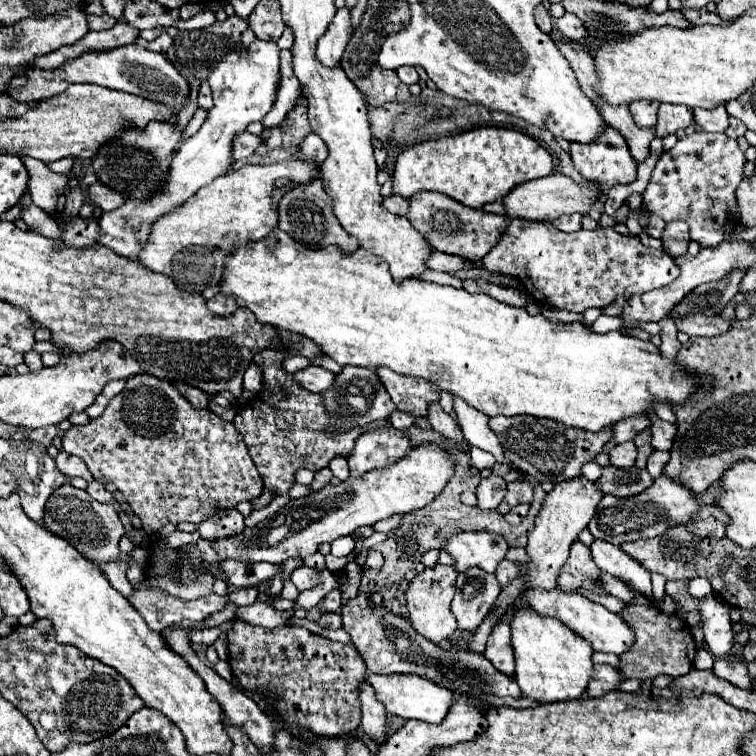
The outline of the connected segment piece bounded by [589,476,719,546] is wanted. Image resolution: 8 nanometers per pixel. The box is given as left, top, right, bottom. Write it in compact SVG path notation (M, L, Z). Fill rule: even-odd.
M659 476L653 480L653 484L645 492L641 492L637 496L617 498L617 496L605 494L601 498L601 504L597 506L593 520L589 522L589 530L595 538L611 542L615 546L619 546L621 542L633 542L639 538L653 538L653 536L663 534L663 530L667 530L667 528L687 524L691 520L693 512L699 510L699 504L715 504L717 492L719 492L719 486L715 486L715 482L713 482L703 496L695 496L681 482Z

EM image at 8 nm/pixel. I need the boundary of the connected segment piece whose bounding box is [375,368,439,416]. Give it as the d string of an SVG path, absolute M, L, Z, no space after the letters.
M377 368L375 372L397 410L409 412L413 416L427 416L429 404L439 400L437 388L433 388L433 384L425 384L425 380L417 380L415 376L401 376L389 368Z

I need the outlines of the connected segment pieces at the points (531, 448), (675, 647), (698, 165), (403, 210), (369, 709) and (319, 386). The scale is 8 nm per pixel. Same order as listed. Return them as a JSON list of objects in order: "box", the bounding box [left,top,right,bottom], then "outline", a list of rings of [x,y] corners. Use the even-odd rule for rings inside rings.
[{"box":[489,416,611,482],"outline":[[[493,416],[489,418],[491,430],[497,434],[505,448],[505,456],[515,468],[533,476],[539,482],[565,482],[581,476],[581,466],[595,460],[603,446],[611,440],[611,428],[601,432],[581,432],[579,428],[561,428],[555,420],[541,420],[535,416]]]},{"box":[619,594,697,680],"outline":[[[635,594],[635,598],[625,604],[625,608],[619,612],[619,616],[635,632],[633,648],[629,652],[625,652],[625,656],[619,656],[619,660],[621,660],[619,672],[621,672],[623,680],[629,680],[629,678],[647,680],[647,678],[655,678],[659,674],[679,678],[679,676],[685,676],[693,668],[693,658],[697,654],[697,646],[695,646],[689,626],[677,614],[663,614],[643,594]]]},{"box":[643,132,745,246],"outline":[[[693,132],[659,158],[651,182],[643,192],[643,202],[651,214],[665,222],[685,220],[691,226],[691,240],[701,246],[717,246],[731,240],[733,230],[739,226],[729,220],[729,214],[733,212],[739,218],[735,188],[743,178],[743,166],[745,156],[737,140],[727,134]]]},{"box":[383,196,409,216],"outline":[[[389,196],[383,200],[383,208],[395,216],[407,216],[409,212],[409,202],[401,196]]]},{"box":[359,682,387,746],"outline":[[[367,682],[361,684],[359,700],[361,700],[361,712],[363,712],[363,718],[361,718],[363,732],[377,746],[383,746],[385,740],[387,740],[387,734],[385,734],[385,718],[387,718],[387,712],[383,708],[383,704],[379,704],[375,700],[375,692],[373,692],[373,688]]]},{"box":[293,366,335,392],"outline":[[[307,366],[299,372],[295,372],[293,376],[295,376],[297,384],[301,384],[301,388],[305,388],[309,392],[325,392],[335,380],[333,372],[319,368],[319,366]]]}]

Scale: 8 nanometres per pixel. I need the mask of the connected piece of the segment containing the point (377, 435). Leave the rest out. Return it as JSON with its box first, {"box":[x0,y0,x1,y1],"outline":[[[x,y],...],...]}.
{"box":[349,426,411,476],"outline":[[[393,426],[367,430],[359,436],[349,454],[351,476],[361,476],[373,468],[385,468],[395,464],[411,448],[409,434]]]}

